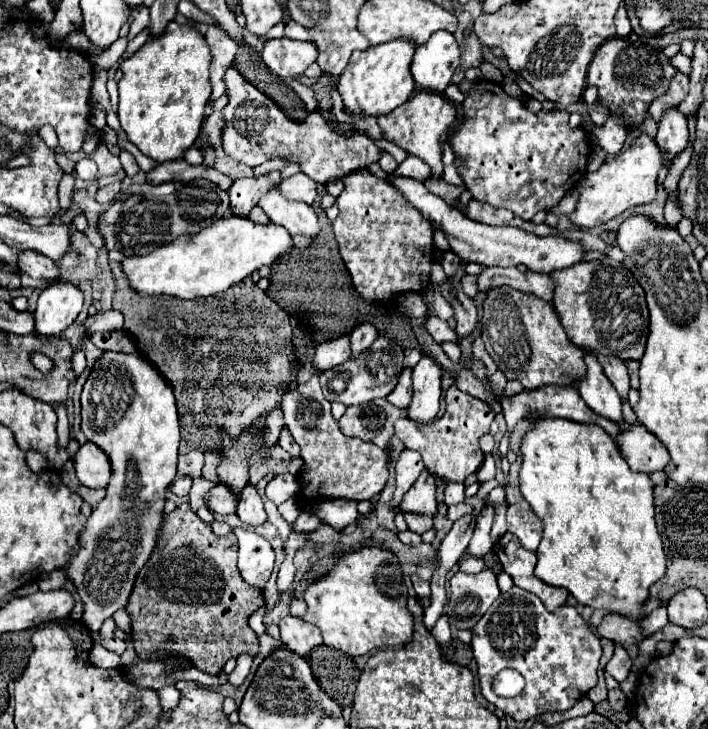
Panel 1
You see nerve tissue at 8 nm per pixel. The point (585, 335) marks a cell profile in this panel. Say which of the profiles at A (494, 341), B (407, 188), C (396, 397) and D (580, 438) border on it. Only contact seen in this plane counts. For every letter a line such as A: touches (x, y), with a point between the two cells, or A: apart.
A: touches (566, 331)
B: touches (566, 267)
C: apart
D: apart

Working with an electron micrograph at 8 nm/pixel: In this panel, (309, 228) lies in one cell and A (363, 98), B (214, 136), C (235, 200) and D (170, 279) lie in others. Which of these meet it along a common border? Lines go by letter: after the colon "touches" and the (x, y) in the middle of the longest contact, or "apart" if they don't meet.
A: apart
B: apart
C: touches (263, 193)
D: touches (283, 227)

